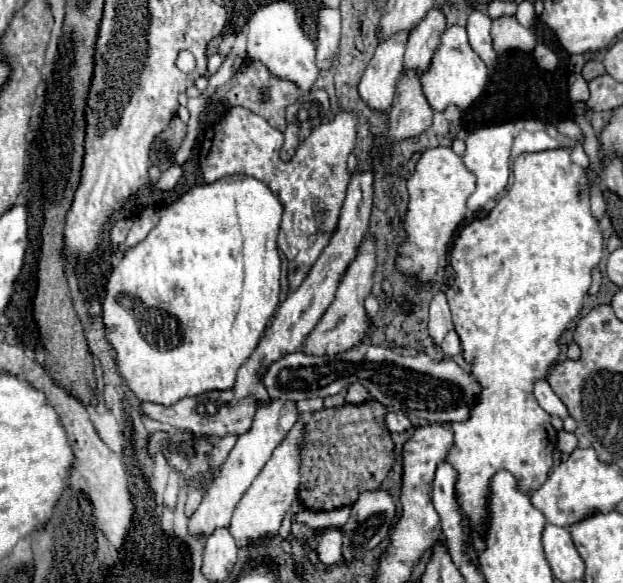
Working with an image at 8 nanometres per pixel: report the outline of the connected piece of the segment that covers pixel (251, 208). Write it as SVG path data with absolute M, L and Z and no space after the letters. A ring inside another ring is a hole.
M232 175L224 177L212 185L200 185L192 187L186 195L182 195L176 203L168 205L160 211L158 225L148 233L144 241L134 245L124 253L120 261L114 263L112 273L108 275L106 287L104 287L104 299L102 299L102 319L106 327L106 339L116 351L116 369L124 377L130 391L140 401L150 401L158 405L174 405L182 397L200 395L214 389L230 389L236 381L236 373L240 365L252 355L256 349L260 335L268 327L268 321L272 319L274 311L280 304L280 255L276 247L276 237L280 229L280 217L282 217L282 205L276 199L276 195L258 179L246 177L246 175Z

